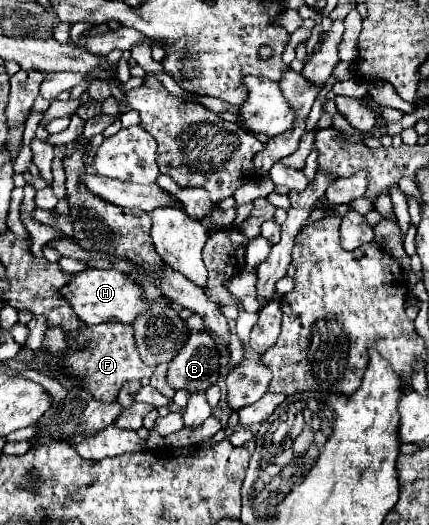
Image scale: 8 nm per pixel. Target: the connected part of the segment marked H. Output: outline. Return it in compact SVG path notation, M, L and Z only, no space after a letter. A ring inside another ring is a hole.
M88 268L80 274L76 274L66 288L62 288L62 296L72 304L74 312L82 322L88 326L94 324L104 324L110 320L118 320L122 324L132 324L140 314L144 314L152 302L146 300L142 288L138 286L136 280L130 276L118 272L118 270L94 270Z

